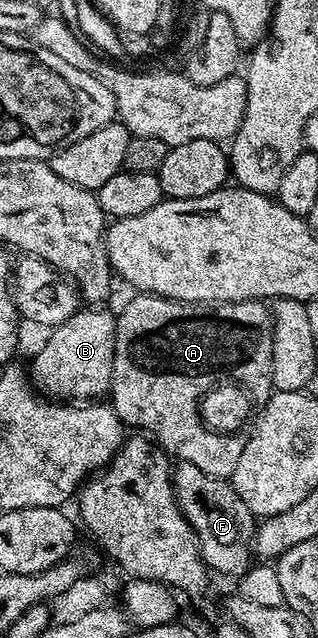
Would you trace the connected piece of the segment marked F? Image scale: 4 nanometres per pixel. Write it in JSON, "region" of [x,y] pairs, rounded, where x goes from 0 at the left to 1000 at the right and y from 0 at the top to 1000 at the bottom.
{"region":[[[566,724],[550,732],[544,760],[566,796],[616,832],[616,848],[629,851],[629,873],[657,895],[708,900],[717,906],[755,909],[796,886],[799,845],[811,837],[808,813],[761,790],[761,777],[742,774],[726,754],[676,749],[610,727]]]}

